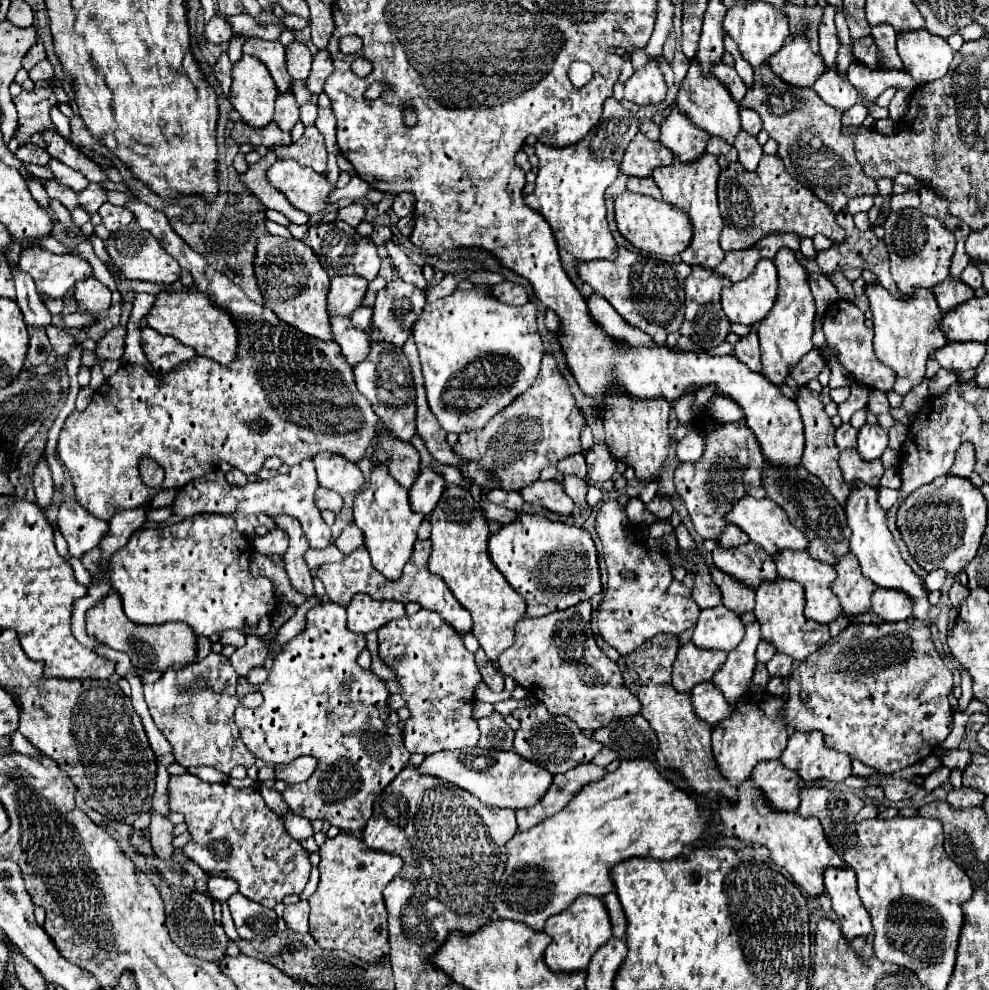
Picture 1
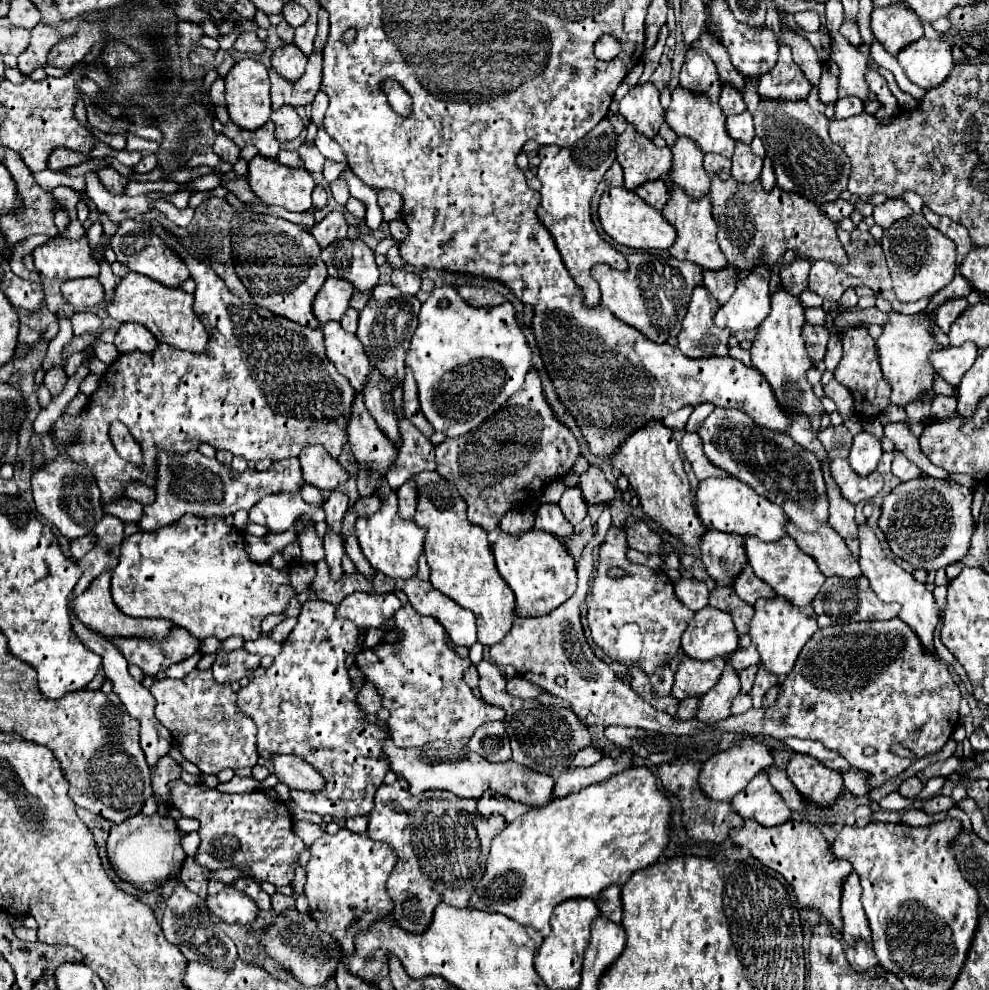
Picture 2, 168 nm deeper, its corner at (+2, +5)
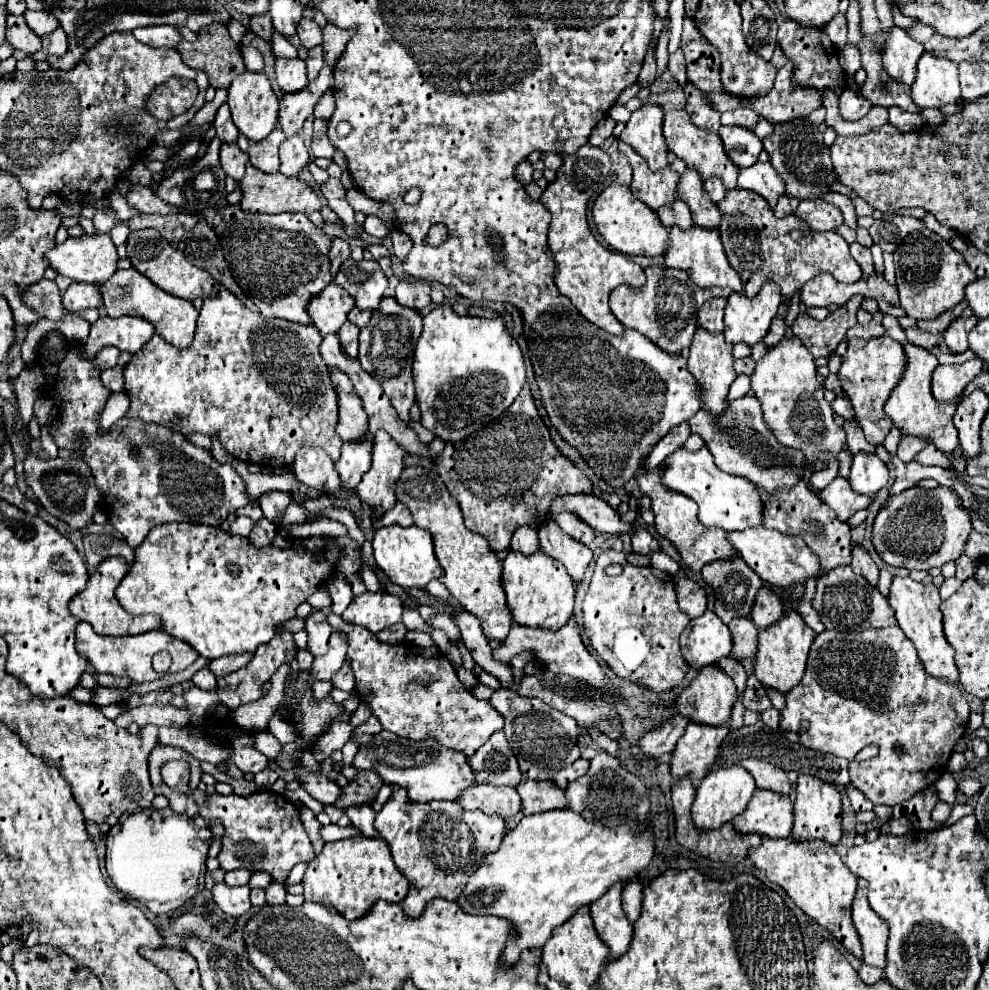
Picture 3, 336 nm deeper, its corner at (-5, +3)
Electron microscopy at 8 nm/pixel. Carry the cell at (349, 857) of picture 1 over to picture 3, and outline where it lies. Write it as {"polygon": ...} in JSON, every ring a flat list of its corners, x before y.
{"polygon":[[365,835,325,843,323,851,309,863,301,883,305,889,305,901,317,901,335,907,349,921,365,915,365,911,379,899,399,903,409,891,409,883,395,867,385,839,371,839]]}

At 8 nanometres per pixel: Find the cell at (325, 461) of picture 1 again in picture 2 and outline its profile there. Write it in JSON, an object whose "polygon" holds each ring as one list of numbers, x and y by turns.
{"polygon":[[322,445,304,447,300,451,300,465,304,473,304,481,324,491,334,491,338,485,346,483,350,473,340,465,336,457,332,457]]}

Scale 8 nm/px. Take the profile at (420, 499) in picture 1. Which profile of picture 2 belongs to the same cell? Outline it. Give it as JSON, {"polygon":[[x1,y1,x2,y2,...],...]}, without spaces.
{"polygon":[[408,479,400,489,398,489,398,513,404,519,412,519,416,513,418,505,418,495,416,495,416,479]]}

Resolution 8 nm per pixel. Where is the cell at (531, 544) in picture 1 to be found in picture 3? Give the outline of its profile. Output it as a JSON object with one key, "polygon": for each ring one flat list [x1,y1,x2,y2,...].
{"polygon":[[509,551,503,561,503,591,507,597,507,607,511,609,513,621,527,627,543,627,557,631,573,615,575,583,569,579,565,567,547,559,543,551,533,555,523,555,519,551]]}

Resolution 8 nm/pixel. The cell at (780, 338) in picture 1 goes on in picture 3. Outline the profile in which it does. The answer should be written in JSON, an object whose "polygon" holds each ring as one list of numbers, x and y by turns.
{"polygon":[[797,337,781,339,769,353,757,361,755,371,751,375,751,393,759,399,763,419,771,433,783,447,799,449,805,455,803,463,803,479,817,471,815,461,829,465,831,459,837,459,839,451,845,447,845,431,835,425,833,409,823,399,823,387,815,377,815,359,813,355,799,343]]}

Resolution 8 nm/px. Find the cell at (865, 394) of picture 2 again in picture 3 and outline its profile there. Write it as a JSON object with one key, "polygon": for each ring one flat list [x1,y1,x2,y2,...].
{"polygon":[[877,337,869,341,851,339,849,349,843,355,843,365,837,373,841,381,841,389,845,391,845,395,853,405,855,421,863,429,865,439,875,447,881,445,887,433,891,431,891,421,887,419,887,415,883,415,883,405,889,399,895,385,901,381,905,367,907,367,907,355,903,351,903,345,885,337]]}

